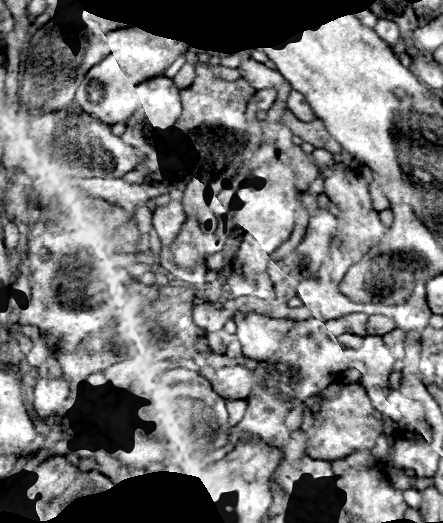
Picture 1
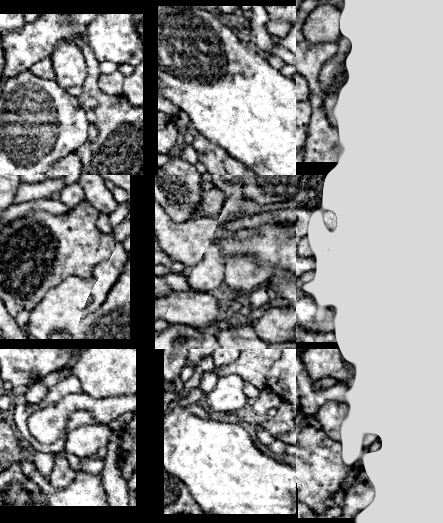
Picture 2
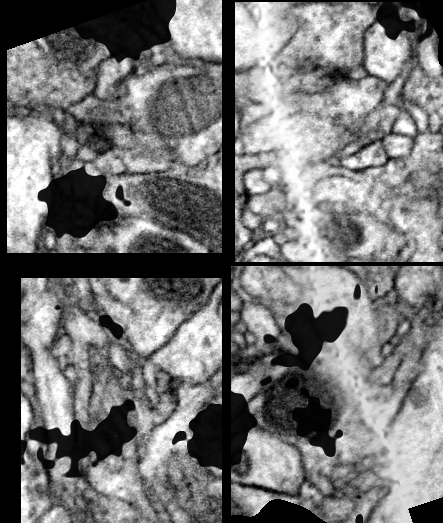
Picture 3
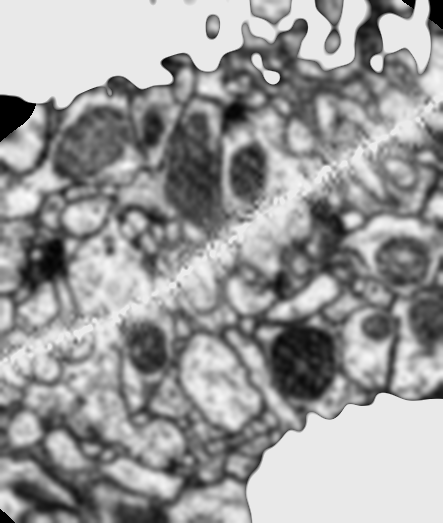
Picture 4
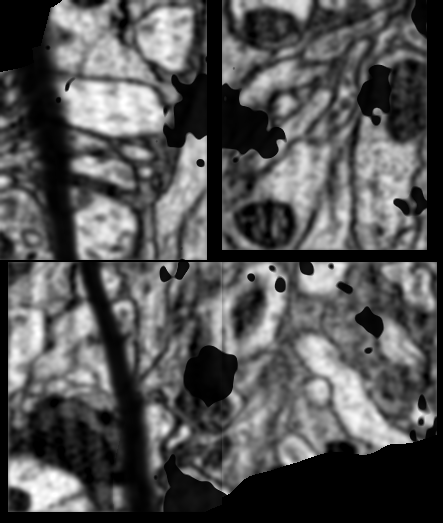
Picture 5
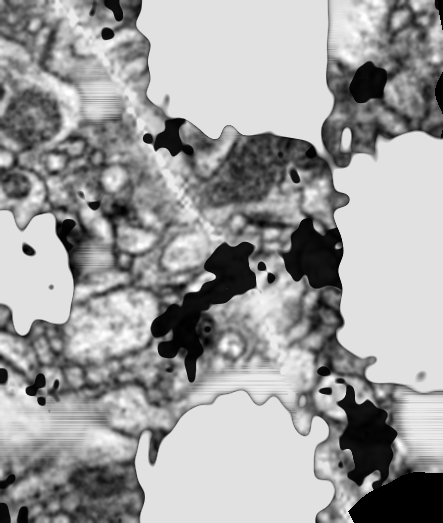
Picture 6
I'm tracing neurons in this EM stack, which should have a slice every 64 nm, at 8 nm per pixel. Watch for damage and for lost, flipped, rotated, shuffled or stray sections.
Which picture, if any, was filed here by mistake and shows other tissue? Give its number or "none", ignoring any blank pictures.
5

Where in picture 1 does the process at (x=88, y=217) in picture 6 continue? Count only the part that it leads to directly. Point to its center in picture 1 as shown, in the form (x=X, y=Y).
(x=83, y=147)

